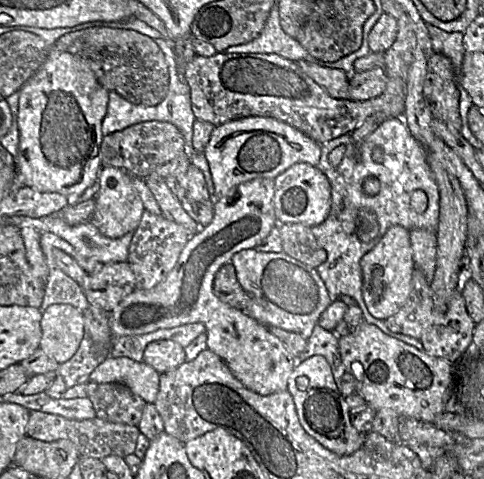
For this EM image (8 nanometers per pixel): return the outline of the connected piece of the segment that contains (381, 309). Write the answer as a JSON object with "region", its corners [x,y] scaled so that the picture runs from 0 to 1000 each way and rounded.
{"region":[[[826,470],[808,472],[769,522],[744,545],[748,562],[748,616],[762,653],[785,668],[818,656],[837,635],[851,603],[857,562],[847,482]]]}

